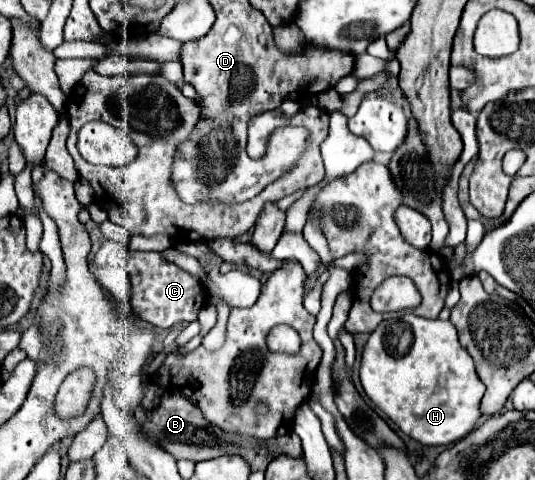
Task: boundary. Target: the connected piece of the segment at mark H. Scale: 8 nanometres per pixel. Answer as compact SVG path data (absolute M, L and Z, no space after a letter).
M403 314L399 318L383 320L371 332L369 340L363 346L359 376L369 400L379 410L383 410L407 436L425 446L449 446L461 440L475 428L475 422L481 416L479 402L485 386L475 374L471 356L465 352L465 348L461 348L455 326L447 320L427 320L415 314Z

